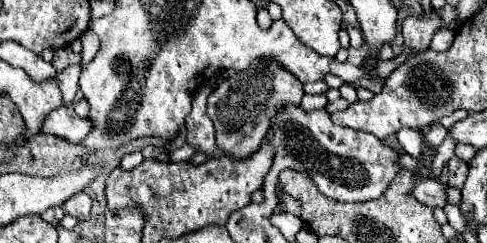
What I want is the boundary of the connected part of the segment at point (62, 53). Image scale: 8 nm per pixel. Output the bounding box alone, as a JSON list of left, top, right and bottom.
[52,47,80,71]

